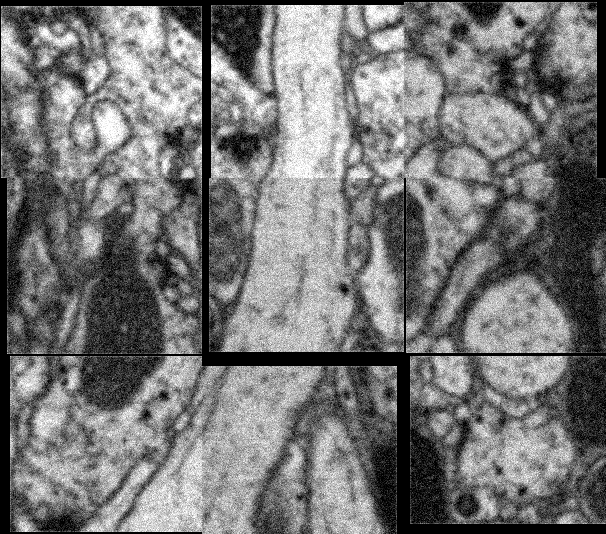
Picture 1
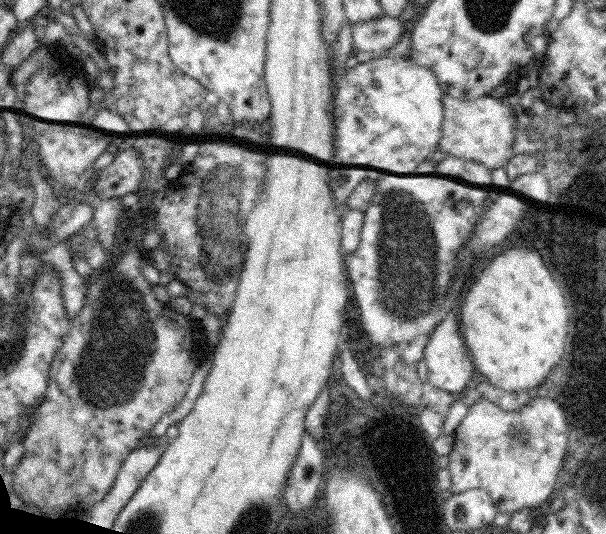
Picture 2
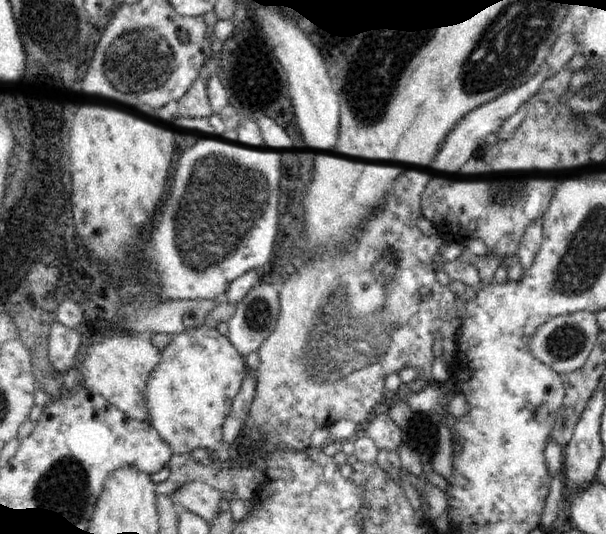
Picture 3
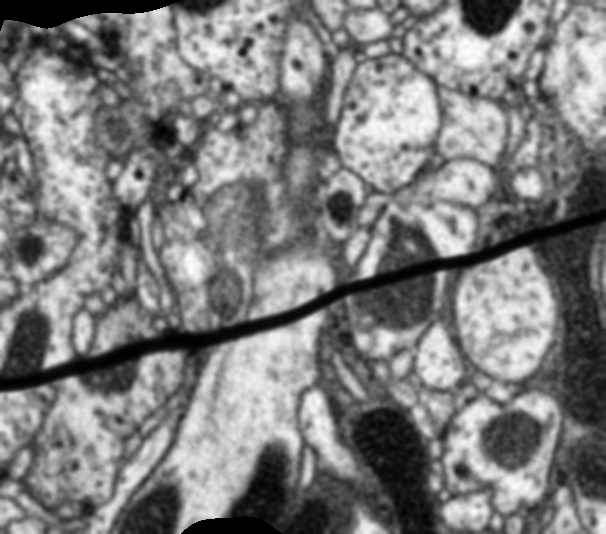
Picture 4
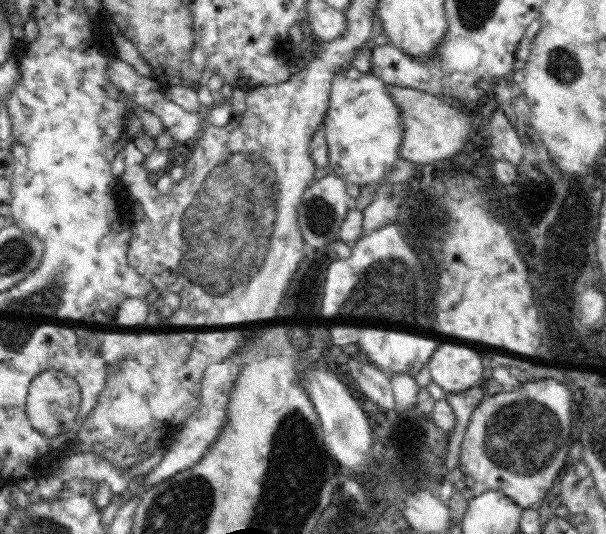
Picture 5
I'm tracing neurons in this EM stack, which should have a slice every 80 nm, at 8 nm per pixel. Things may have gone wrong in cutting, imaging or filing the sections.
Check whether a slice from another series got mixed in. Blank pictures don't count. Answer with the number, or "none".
none

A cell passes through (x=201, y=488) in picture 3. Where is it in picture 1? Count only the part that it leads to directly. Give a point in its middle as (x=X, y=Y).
(x=402, y=37)

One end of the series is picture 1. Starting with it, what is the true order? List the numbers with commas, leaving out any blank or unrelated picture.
1, 2, 4, 3, 5

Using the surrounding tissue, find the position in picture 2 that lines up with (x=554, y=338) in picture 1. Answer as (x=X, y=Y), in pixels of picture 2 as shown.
(x=556, y=328)

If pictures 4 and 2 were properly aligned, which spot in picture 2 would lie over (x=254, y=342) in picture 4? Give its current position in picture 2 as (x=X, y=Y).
(x=260, y=354)

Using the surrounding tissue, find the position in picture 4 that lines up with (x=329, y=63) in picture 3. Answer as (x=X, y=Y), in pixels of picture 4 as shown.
(x=321, y=474)

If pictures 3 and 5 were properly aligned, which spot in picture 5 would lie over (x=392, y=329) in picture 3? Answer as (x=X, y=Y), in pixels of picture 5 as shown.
(x=189, y=230)

